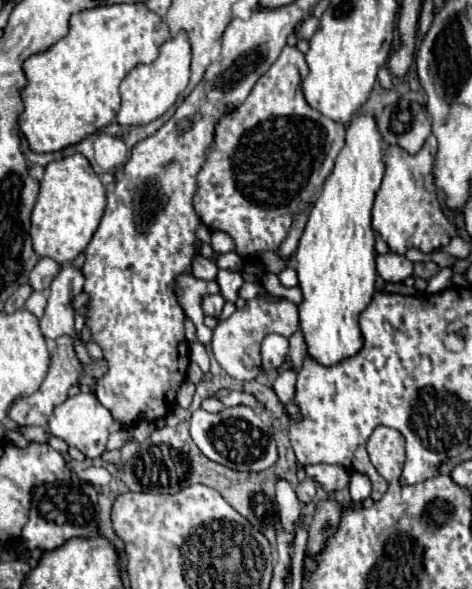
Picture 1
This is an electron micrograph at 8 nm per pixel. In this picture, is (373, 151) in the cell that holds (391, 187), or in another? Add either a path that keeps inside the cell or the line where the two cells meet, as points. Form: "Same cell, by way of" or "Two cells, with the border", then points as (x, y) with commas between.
Two cells, with the border (377, 235), (372, 230), (372, 208), (375, 195), (384, 177), (385, 162), (383, 161), (383, 151), (385, 145)

